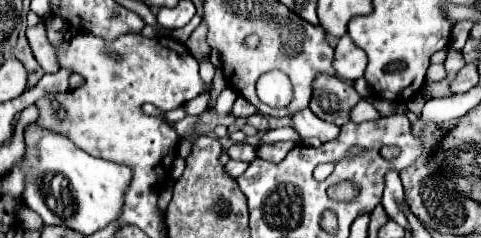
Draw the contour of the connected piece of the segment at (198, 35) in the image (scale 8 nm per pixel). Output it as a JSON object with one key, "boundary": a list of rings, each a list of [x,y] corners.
{"boundary":[[[204,22],[192,32],[192,36],[188,38],[188,42],[186,42],[186,46],[188,46],[188,50],[192,52],[192,54],[196,54],[196,52],[200,52],[200,54],[210,54],[210,48],[208,48],[208,44],[206,44],[206,28],[204,28]]]}

